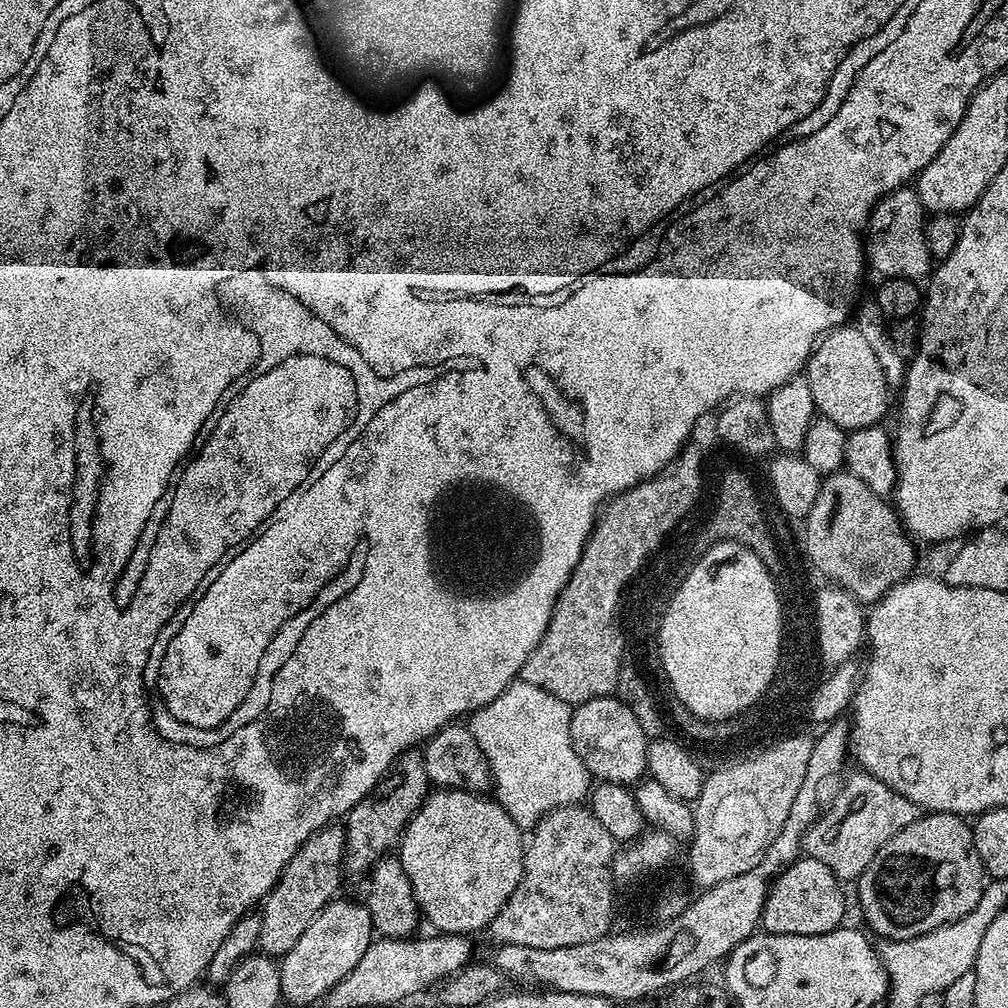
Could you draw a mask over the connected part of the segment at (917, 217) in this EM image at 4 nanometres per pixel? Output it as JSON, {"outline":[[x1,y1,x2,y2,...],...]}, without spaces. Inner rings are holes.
{"outline":[[915,187,895,188,888,196,883,196,868,217,866,229,866,260,871,271,873,268,880,278,890,280,923,281,934,268,926,246,925,223,926,213]]}

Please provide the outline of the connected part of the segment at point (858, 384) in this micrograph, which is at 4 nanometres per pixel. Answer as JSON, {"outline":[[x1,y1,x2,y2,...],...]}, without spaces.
{"outline":[[855,326,832,329,812,350,806,365,810,394,814,394,816,411,821,417,845,430,874,426,888,412,890,382,874,358,874,349,858,334]]}

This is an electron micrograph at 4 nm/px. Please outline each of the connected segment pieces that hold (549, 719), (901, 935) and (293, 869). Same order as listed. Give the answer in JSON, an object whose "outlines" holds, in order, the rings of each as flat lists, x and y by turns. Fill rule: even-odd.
{"outlines":[[[515,679,509,684,494,702,476,709,470,716,470,727,474,738,478,738,478,746,482,746,482,754,486,754,486,762,490,762,490,770,494,781,494,796,501,806,514,818,521,830,531,830,548,812,567,804,580,804,591,793,594,777,586,770,582,758,572,745,570,738,570,722,572,708,562,698,554,698,546,690,538,686,530,686,530,682]],[[928,812,887,840,858,877,860,912,880,938,909,940,970,914,985,883,969,821,949,812]],[[333,822,320,828,304,845,290,858,286,870,282,870,280,881,272,891,264,897,259,918,262,922,262,932,258,945,261,953,273,958,283,958,302,938,306,926,314,922,314,918,326,905,332,903,340,888,340,875,346,872,346,853,348,840,344,837,345,829,339,823]]]}

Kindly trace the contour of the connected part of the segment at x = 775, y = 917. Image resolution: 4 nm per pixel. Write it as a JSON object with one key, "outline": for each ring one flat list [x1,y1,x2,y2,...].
{"outline":[[801,855,789,868,780,873,768,890,760,915,763,931,769,936,817,936,833,932,844,920,842,881,818,858]]}

